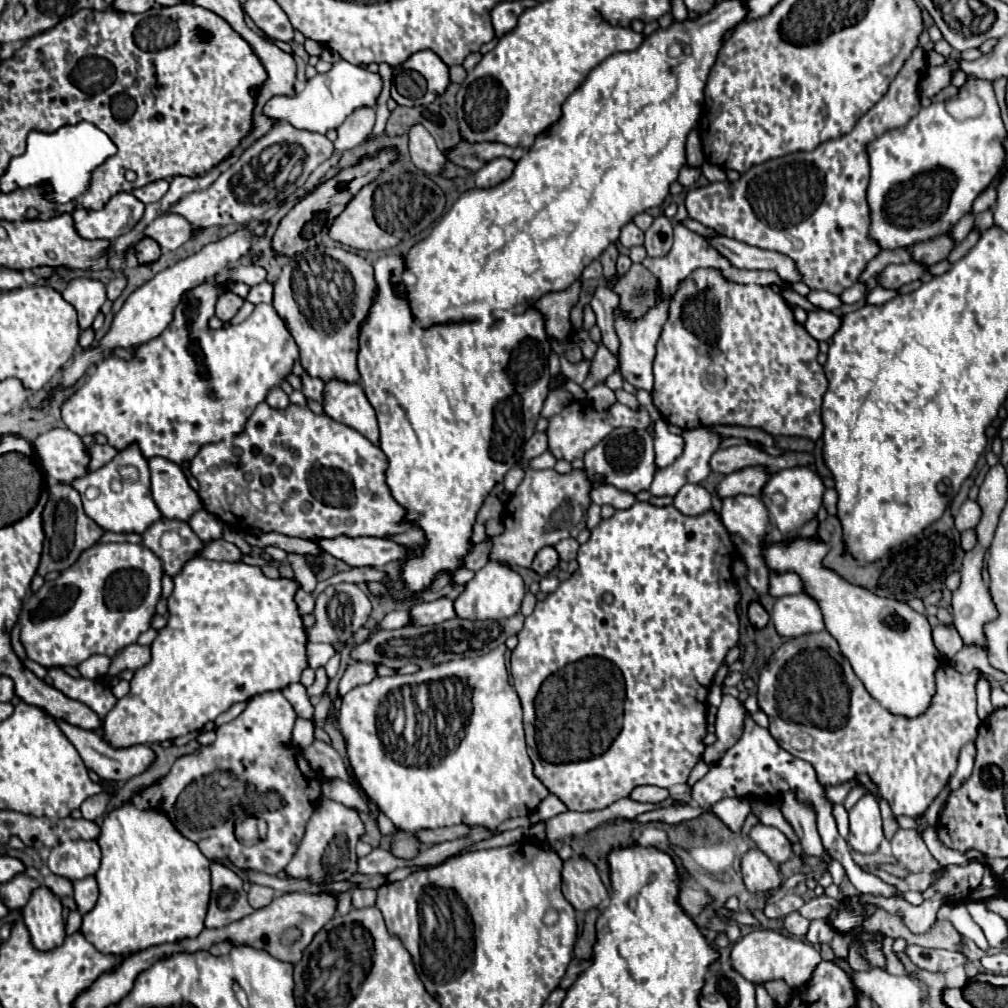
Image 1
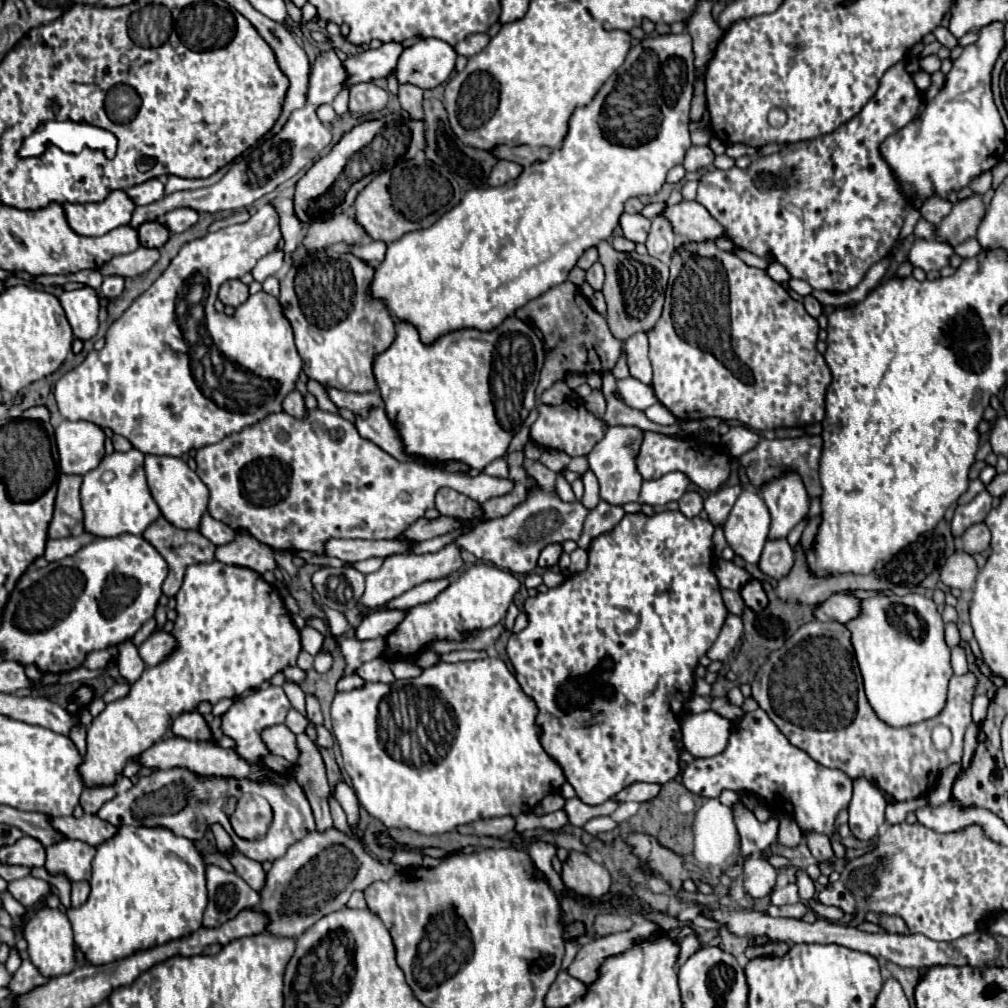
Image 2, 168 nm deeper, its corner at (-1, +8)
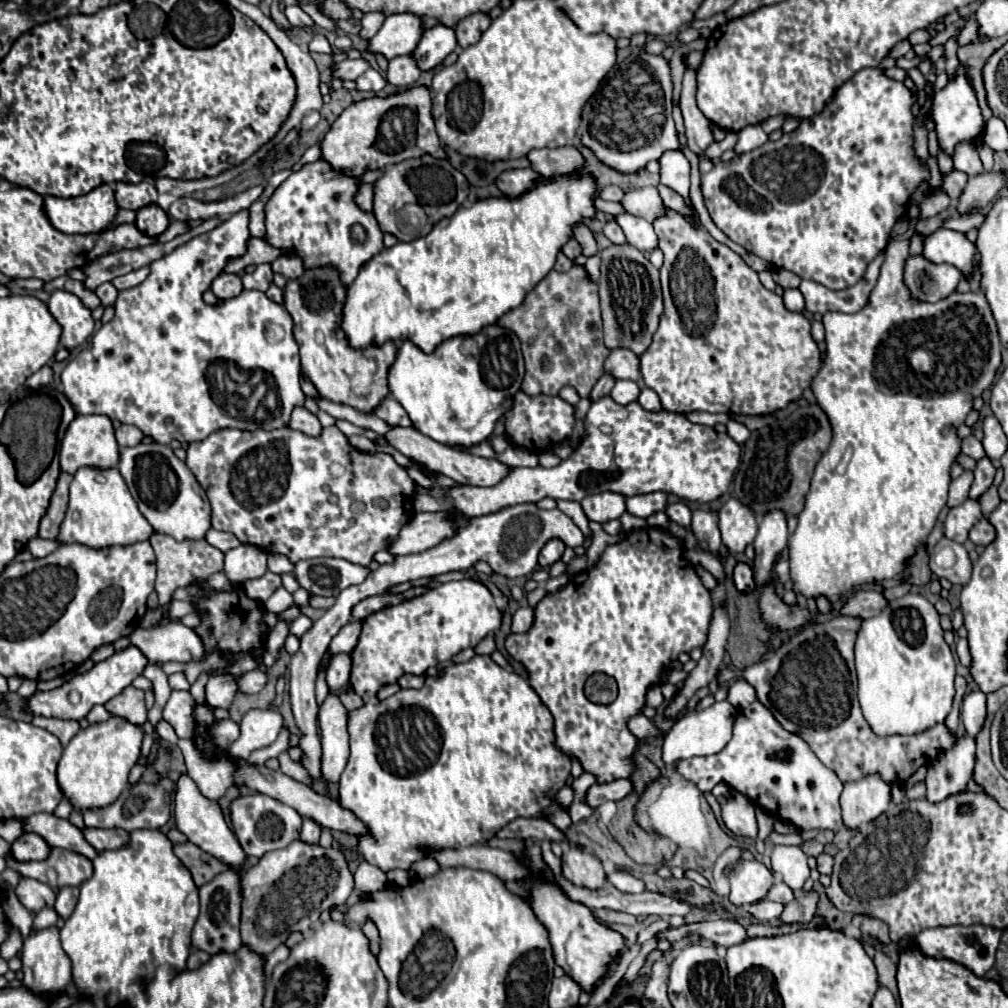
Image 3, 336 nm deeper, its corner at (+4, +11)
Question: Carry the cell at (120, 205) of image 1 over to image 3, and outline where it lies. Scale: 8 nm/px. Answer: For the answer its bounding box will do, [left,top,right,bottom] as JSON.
[43,184,119,234]

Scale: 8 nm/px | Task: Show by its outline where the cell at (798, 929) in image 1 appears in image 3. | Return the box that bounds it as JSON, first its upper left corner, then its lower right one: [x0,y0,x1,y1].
[747,900,783,922]

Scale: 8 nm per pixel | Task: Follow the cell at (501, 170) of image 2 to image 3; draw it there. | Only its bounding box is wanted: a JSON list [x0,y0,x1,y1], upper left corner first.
[495,170,541,198]

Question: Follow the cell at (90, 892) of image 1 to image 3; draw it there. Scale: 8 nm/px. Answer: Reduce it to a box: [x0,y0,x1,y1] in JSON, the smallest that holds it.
[55,888,79,920]

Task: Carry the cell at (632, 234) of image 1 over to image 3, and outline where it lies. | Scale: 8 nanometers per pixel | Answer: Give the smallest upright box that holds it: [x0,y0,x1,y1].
[615,214,657,254]

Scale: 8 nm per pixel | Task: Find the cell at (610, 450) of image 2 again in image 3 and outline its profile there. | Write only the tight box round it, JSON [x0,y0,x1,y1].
[581,492,625,524]

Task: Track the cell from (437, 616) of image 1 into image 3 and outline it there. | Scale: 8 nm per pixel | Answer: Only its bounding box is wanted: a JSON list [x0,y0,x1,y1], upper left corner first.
[329,622,361,658]

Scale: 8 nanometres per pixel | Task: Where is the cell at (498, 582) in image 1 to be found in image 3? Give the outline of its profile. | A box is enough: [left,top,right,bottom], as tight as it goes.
[349,580,503,702]

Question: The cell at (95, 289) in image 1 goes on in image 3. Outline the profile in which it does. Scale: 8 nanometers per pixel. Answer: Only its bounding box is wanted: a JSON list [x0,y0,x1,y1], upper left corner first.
[47,290,93,350]

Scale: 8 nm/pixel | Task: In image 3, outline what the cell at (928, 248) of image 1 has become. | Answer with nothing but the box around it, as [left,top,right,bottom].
[957,172,1005,212]

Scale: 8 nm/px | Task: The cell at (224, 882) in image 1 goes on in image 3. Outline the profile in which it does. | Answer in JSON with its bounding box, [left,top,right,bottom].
[191,870,241,954]

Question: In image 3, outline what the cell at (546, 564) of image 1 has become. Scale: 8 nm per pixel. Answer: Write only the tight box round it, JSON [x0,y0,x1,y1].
[539,538,565,568]

